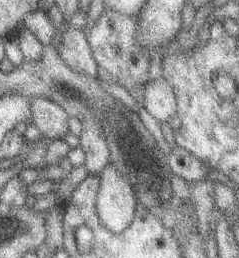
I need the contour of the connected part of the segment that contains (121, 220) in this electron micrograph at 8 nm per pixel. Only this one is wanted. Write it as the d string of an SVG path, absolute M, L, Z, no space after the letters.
M108 163L98 175L99 188L95 212L99 222L111 233L125 230L138 204L135 189L127 177Z

